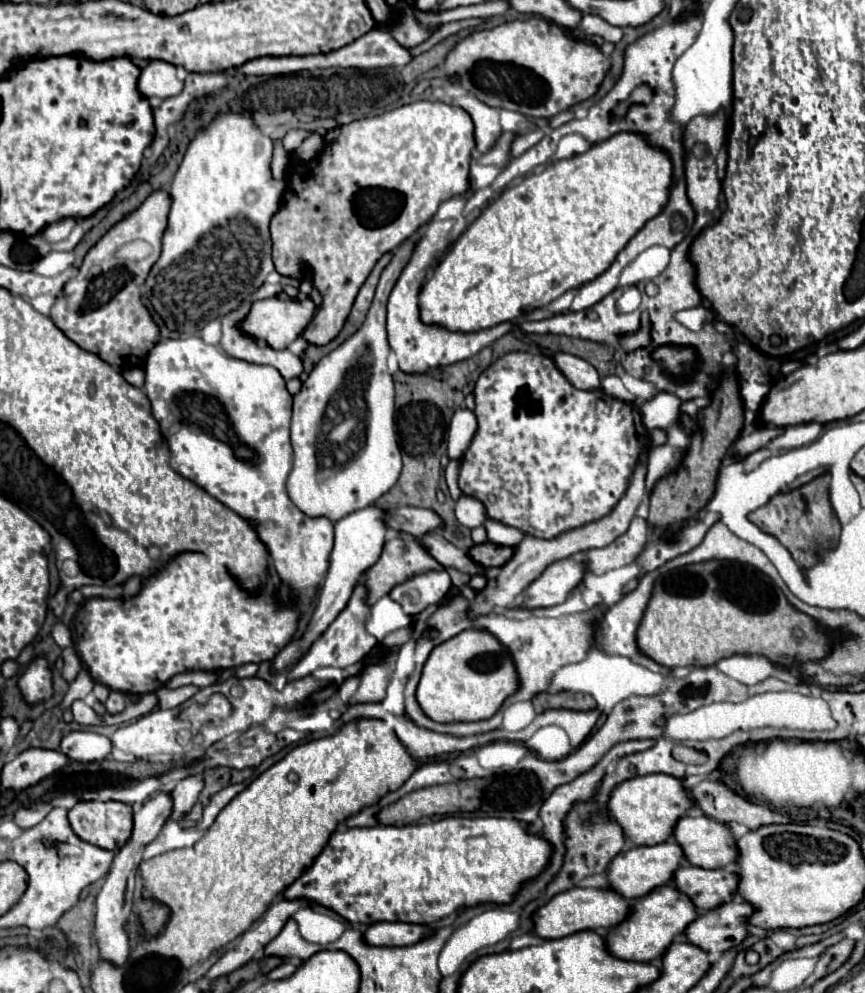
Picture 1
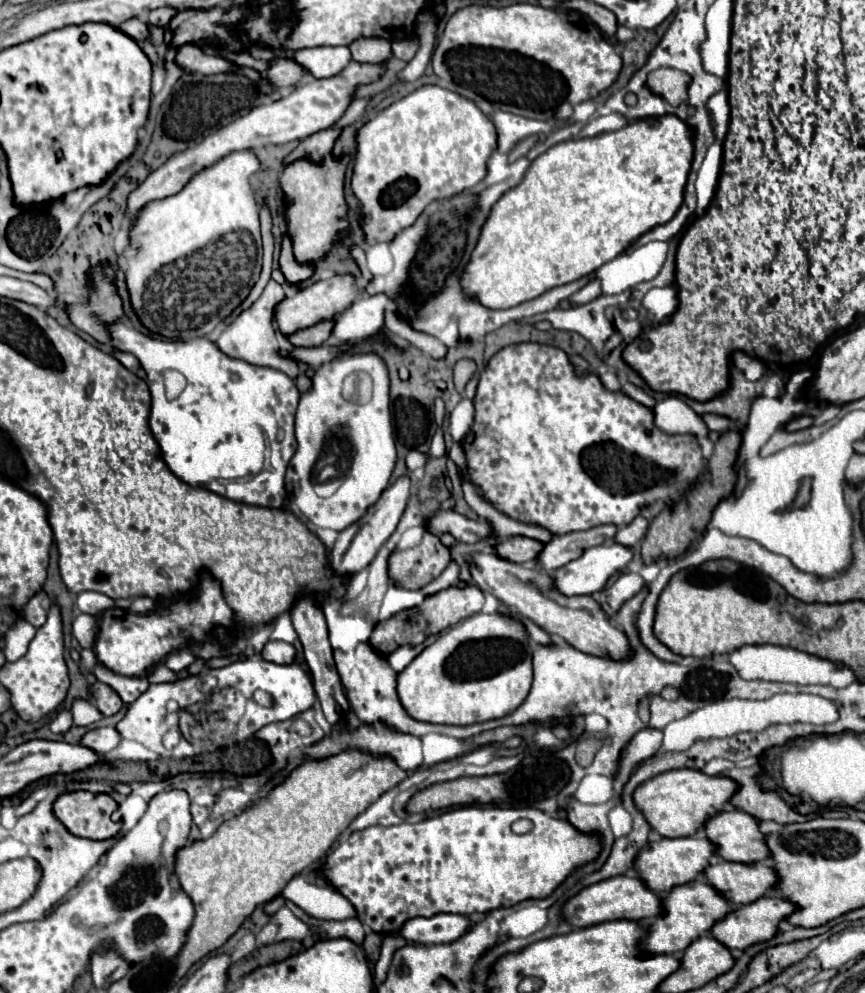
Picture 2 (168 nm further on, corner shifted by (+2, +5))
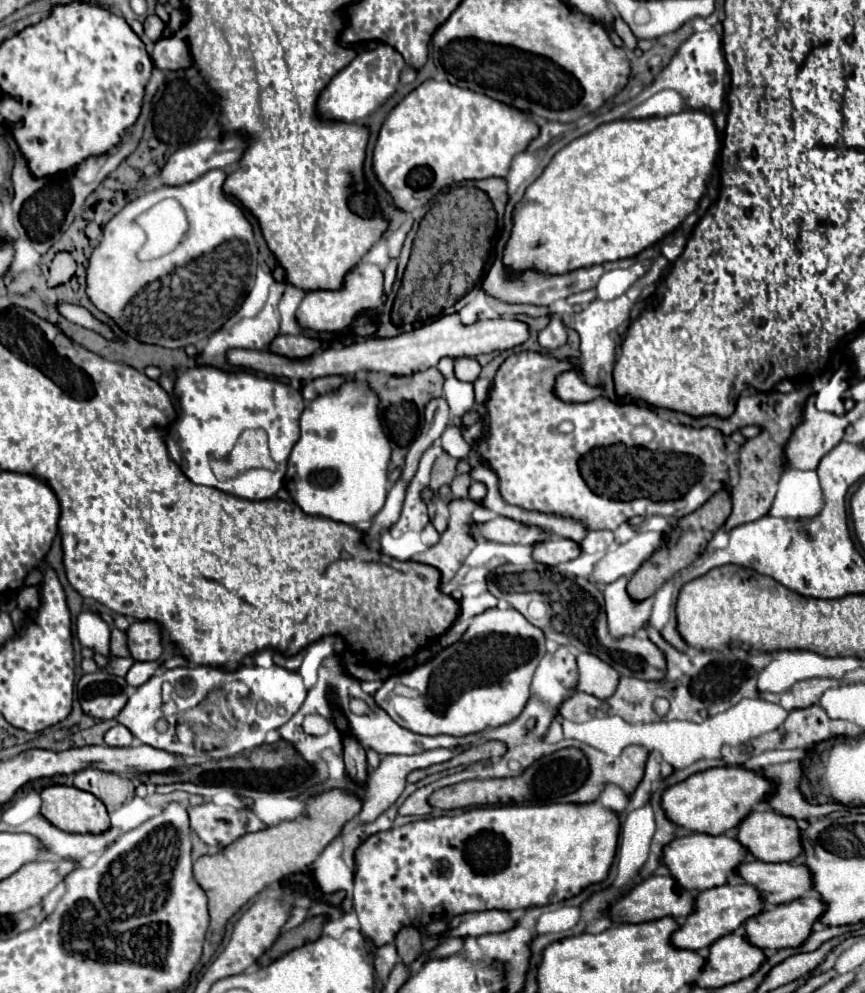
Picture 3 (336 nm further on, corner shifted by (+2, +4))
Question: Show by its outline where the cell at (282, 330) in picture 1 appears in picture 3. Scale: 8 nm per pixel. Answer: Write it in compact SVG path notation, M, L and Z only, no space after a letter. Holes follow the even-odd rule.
M360 263L354 271L346 275L344 287L340 291L312 291L306 293L304 301L296 311L296 321L302 331L324 333L324 331L342 331L364 311L378 311L384 305L384 273L378 265Z

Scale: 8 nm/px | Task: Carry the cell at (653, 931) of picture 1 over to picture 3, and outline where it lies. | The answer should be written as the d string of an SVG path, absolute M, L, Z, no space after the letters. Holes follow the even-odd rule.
M736 881L736 883L706 889L696 897L694 913L686 917L686 921L682 923L682 927L678 931L674 931L672 943L680 949L692 949L692 951L710 947L720 937L736 931L748 917L762 913L762 909L764 909L764 905L760 905L760 893L756 893L756 889L752 889L752 885L748 885L748 883Z

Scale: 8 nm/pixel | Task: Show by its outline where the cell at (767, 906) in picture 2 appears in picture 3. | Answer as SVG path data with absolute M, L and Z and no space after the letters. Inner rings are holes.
M810 891L810 895L804 895L792 903L778 905L772 909L766 909L764 913L750 917L746 927L746 939L762 949L784 949L784 947L800 947L812 933L812 925L820 919L820 913L824 913L824 901L820 901L820 895Z

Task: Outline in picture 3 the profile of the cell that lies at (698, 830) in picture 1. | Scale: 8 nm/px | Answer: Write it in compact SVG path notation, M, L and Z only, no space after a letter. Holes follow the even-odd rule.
M752 811L738 827L738 841L760 861L794 861L804 849L800 845L800 829L794 817L776 811Z

